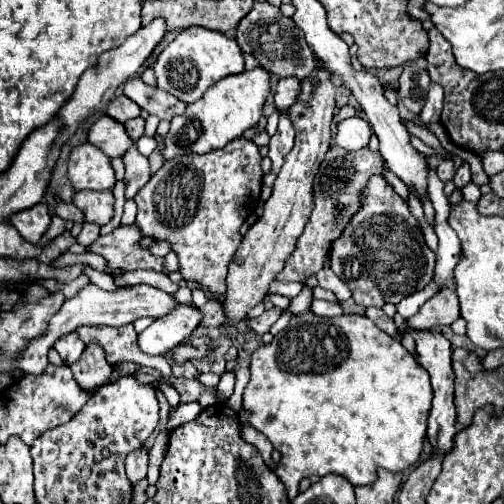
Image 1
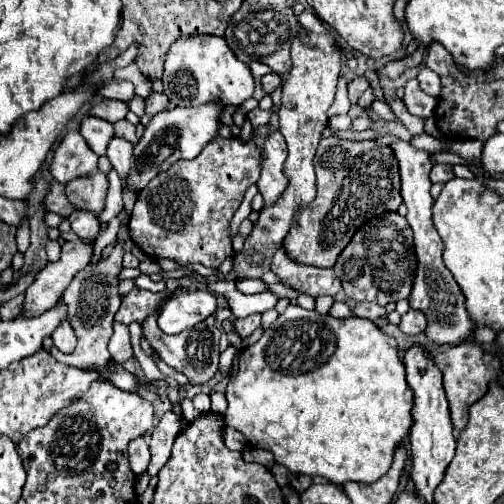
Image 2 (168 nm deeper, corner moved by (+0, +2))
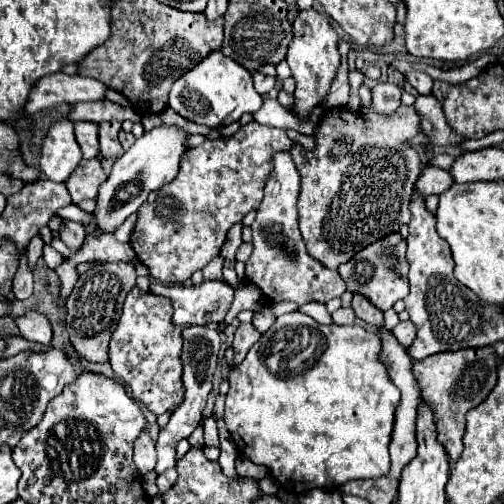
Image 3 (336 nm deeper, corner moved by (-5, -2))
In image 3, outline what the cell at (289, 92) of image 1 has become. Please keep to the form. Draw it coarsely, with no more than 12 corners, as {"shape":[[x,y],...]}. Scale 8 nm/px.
{"shape":[[255,71],[253,85],[261,95],[275,87],[275,77]]}

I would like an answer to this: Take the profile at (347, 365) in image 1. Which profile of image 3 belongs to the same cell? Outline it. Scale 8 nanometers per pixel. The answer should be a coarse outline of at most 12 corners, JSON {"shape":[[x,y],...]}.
{"shape":[[277,317],[231,369],[243,457],[301,495],[389,473],[359,325]]}

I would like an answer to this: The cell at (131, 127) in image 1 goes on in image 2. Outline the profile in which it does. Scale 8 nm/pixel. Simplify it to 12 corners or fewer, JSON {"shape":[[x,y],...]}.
{"shape":[[122,119],[114,123],[116,135],[138,143],[136,127]]}

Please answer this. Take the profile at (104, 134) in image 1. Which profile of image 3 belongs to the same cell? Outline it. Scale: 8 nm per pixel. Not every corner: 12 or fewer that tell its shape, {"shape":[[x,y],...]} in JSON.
{"shape":[[75,123],[83,159],[99,155],[97,125]]}

